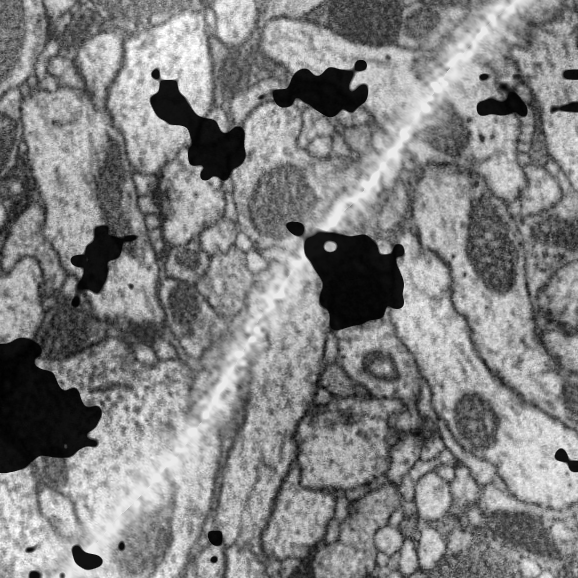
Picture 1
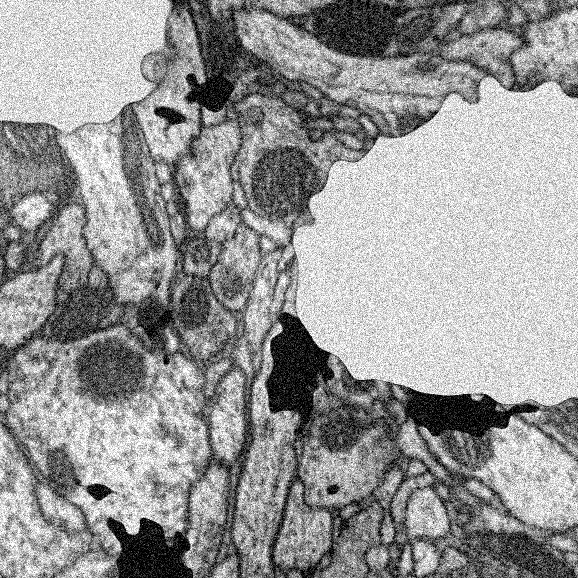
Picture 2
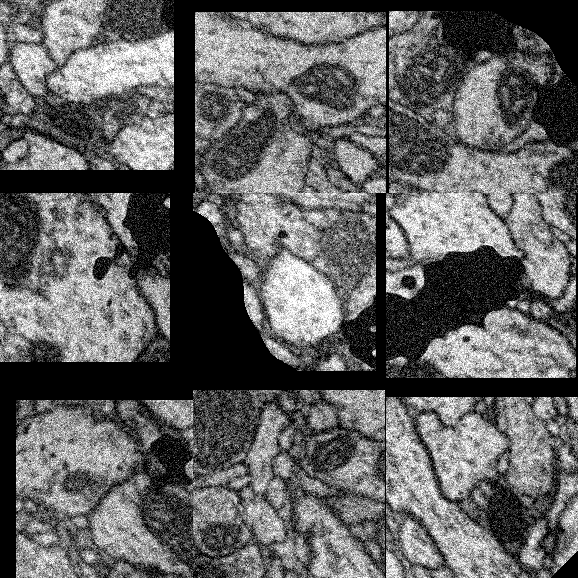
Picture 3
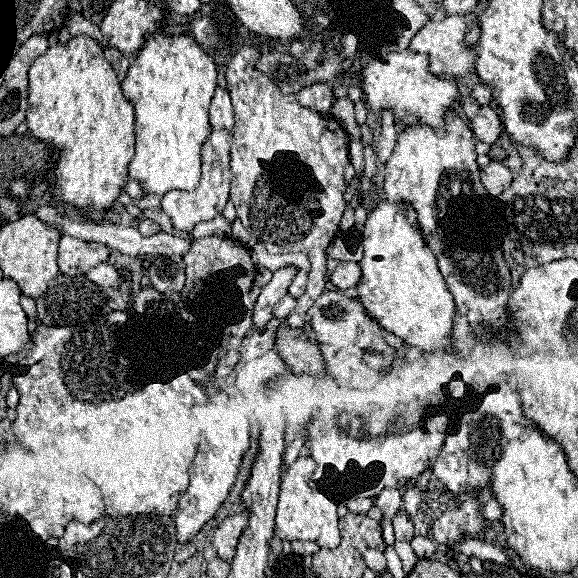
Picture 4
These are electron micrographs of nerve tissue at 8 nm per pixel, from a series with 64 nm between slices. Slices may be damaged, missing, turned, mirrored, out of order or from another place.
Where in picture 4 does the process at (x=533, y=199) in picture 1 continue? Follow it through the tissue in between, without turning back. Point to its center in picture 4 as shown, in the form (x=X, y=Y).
(x=497, y=179)

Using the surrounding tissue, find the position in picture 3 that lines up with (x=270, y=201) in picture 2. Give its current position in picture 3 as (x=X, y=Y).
(x=214, y=454)

